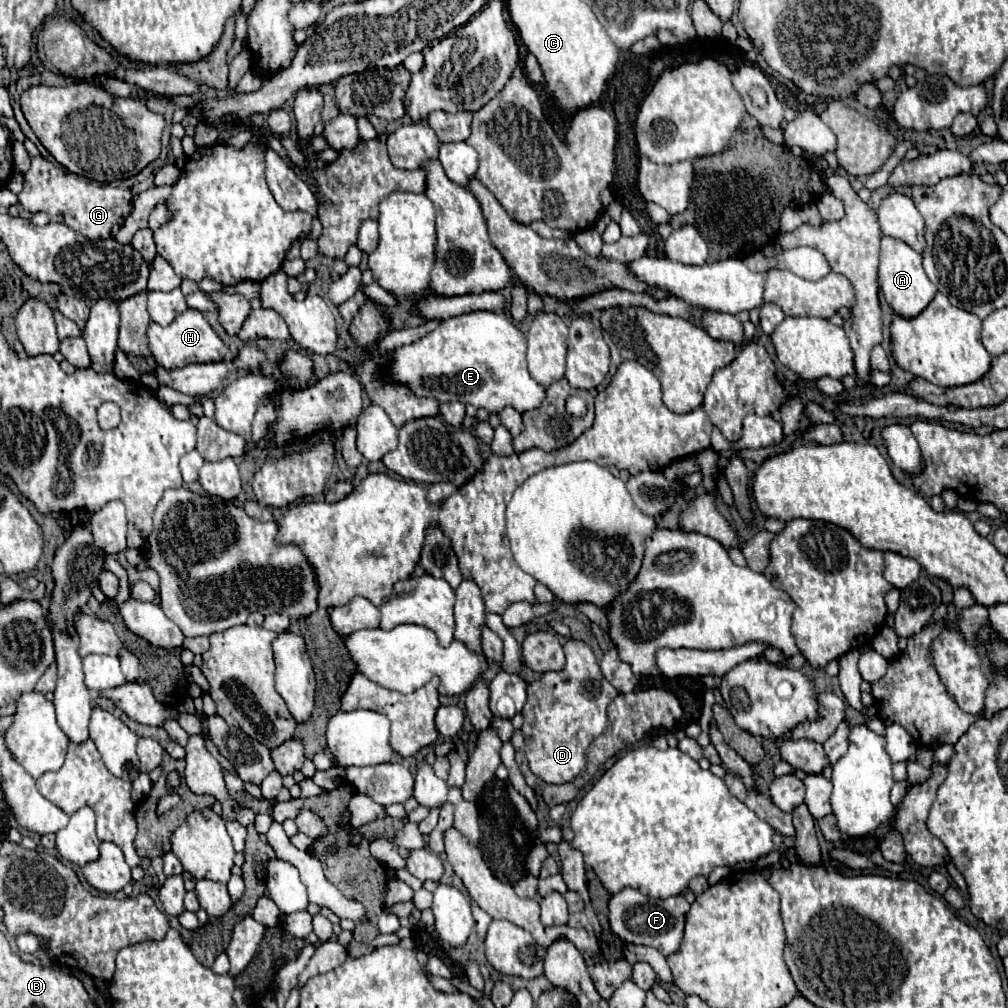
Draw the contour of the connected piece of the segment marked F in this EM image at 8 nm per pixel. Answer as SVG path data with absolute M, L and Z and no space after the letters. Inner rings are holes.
M624 888L622 892L614 894L608 904L608 920L612 926L612 932L618 934L622 940L632 944L646 944L660 950L664 956L678 950L682 934L684 934L684 914L688 912L690 904L684 900L684 896L670 896L666 900L644 896L642 892L634 888Z

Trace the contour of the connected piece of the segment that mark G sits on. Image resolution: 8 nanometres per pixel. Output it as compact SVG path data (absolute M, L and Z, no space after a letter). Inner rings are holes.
M42 156L32 158L32 166L24 174L24 188L18 194L18 200L24 210L46 212L50 222L66 222L68 228L90 240L114 238L120 226L124 224L124 216L128 218L132 212L130 190L110 184L100 184L96 180L88 180L84 176L72 174L66 168L52 164Z

